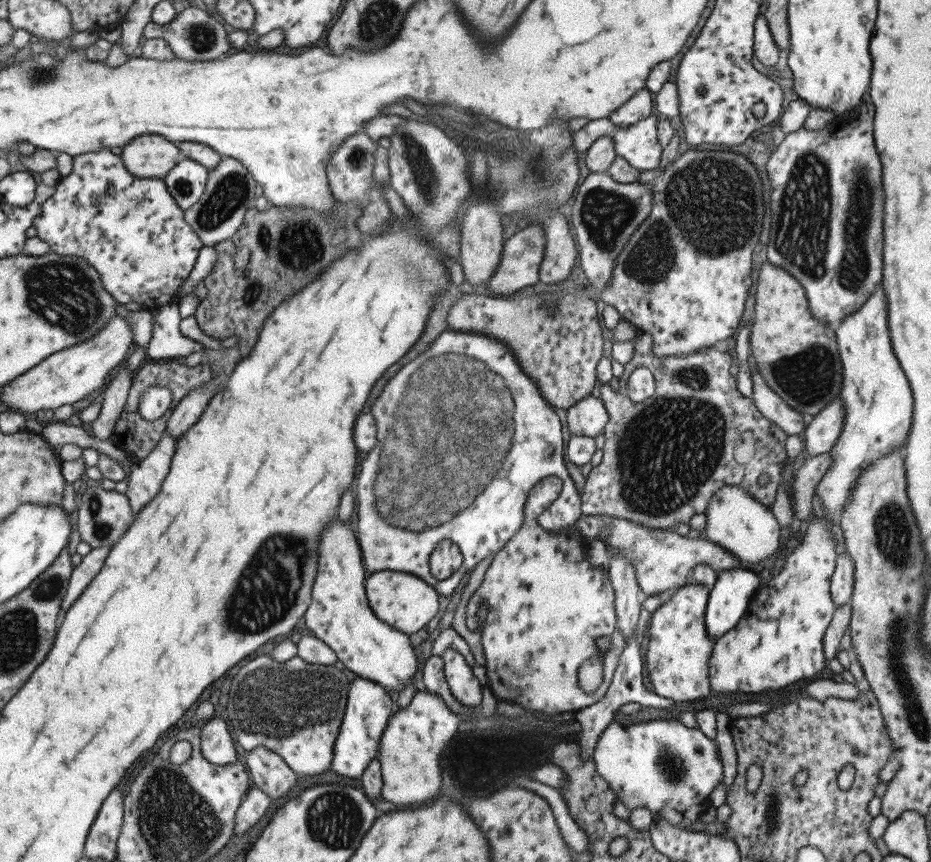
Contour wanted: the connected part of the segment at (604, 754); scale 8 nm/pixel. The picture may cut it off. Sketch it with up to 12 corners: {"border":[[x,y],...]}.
{"border":[[612,721],[595,771],[629,810],[686,828],[722,780],[715,740]]}

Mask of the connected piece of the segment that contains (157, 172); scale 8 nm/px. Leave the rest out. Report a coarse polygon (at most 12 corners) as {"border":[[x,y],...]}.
{"border":[[139,134],[119,158],[131,177],[162,179],[184,156],[159,134]]}

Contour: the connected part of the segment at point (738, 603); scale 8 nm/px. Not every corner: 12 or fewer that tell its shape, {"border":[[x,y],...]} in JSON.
{"border":[[745,568],[716,573],[703,619],[713,643],[746,613],[760,584]]}

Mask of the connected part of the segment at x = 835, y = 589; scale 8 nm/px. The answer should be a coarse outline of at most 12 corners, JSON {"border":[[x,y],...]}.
{"border":[[847,551],[835,557],[829,594],[835,608],[849,603],[853,559]]}

